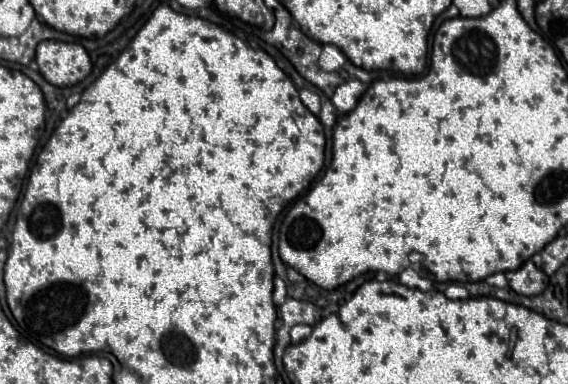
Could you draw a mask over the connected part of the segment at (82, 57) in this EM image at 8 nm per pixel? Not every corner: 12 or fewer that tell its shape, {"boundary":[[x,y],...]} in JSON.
{"boundary":[[39,43],[39,73],[57,87],[91,73],[77,43]]}

